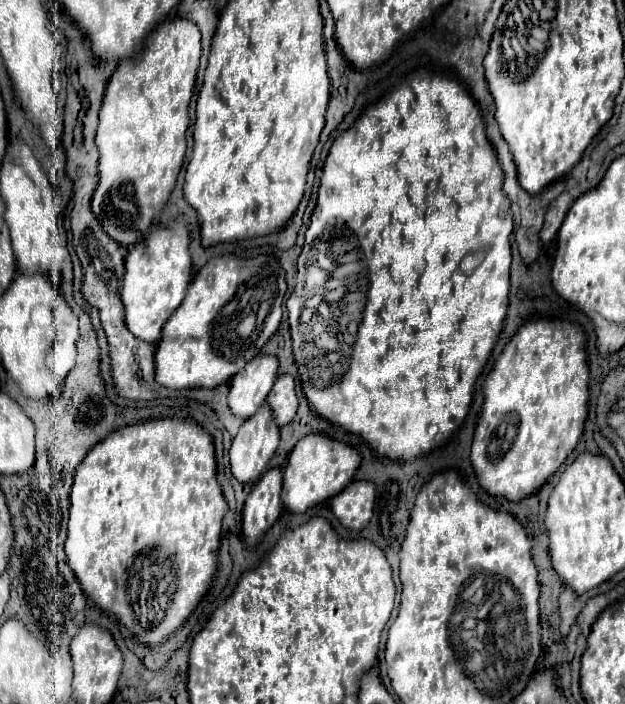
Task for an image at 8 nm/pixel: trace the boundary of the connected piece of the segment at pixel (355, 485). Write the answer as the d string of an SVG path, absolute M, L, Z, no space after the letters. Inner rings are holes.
M353 481L337 497L331 499L331 511L345 529L361 531L373 515L373 503L373 485L367 481Z

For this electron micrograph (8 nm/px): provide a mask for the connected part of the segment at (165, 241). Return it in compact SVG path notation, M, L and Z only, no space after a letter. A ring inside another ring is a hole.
M183 221L153 229L145 241L135 245L125 259L125 279L121 297L125 303L125 323L129 331L147 343L161 339L161 329L171 313L181 305L185 291L193 277L193 263L189 253L189 231Z

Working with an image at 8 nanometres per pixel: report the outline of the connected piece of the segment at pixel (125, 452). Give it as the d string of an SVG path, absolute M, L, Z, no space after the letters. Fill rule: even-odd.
M177 417L175 419L153 419L153 421L145 421L137 425L127 425L111 433L101 443L97 443L75 471L75 483L71 489L71 507L69 507L69 535L65 541L67 563L73 569L75 577L79 579L79 585L83 587L83 593L87 595L89 605L113 615L125 629L129 629L133 639L139 641L141 645L157 647L183 627L183 623L193 613L201 597L213 587L213 581L219 571L221 521L223 521L225 511L227 511L227 503L225 503L221 485L217 483L213 439L207 431L203 431L197 423L189 423Z

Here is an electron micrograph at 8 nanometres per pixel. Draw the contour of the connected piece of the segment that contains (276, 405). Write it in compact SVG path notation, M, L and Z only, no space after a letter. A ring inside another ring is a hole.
M291 375L277 377L273 389L267 395L267 403L275 415L279 427L287 425L297 413L297 395L295 395L295 379Z

